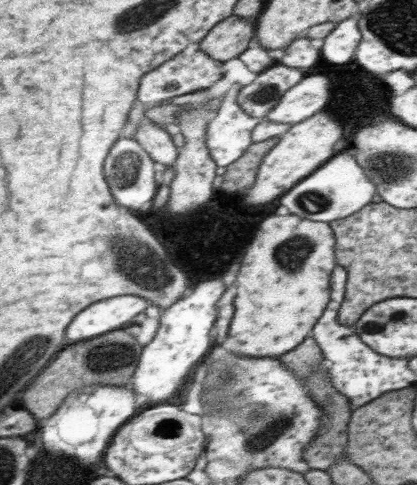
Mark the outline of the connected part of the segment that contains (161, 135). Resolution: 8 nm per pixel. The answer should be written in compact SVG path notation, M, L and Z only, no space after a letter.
M141 120L133 135L133 140L141 145L154 163L171 168L179 149L173 144L171 136L164 129L152 123L149 120Z

